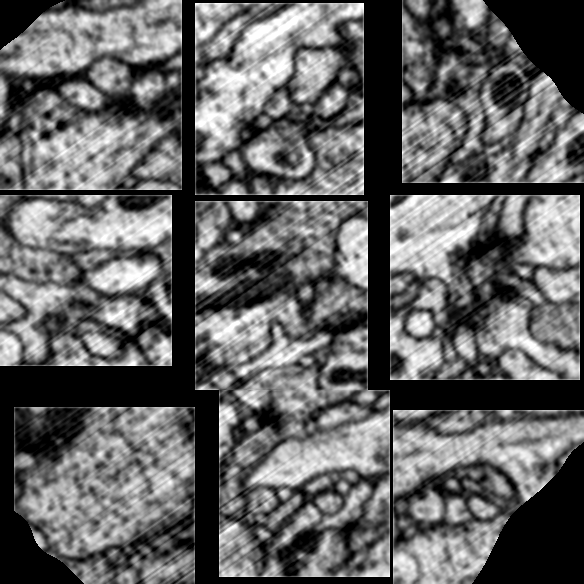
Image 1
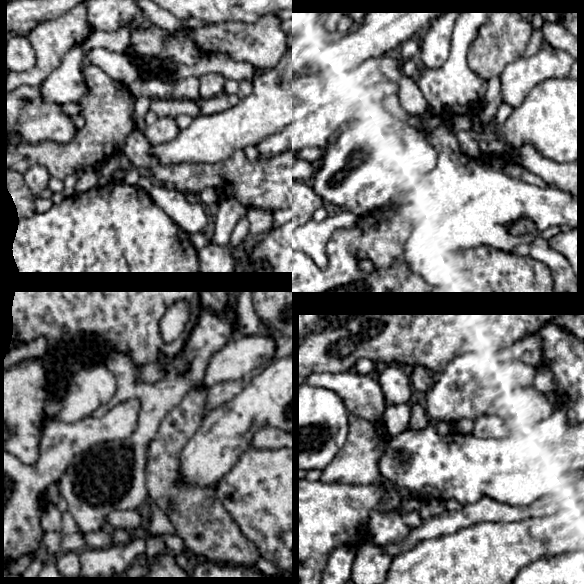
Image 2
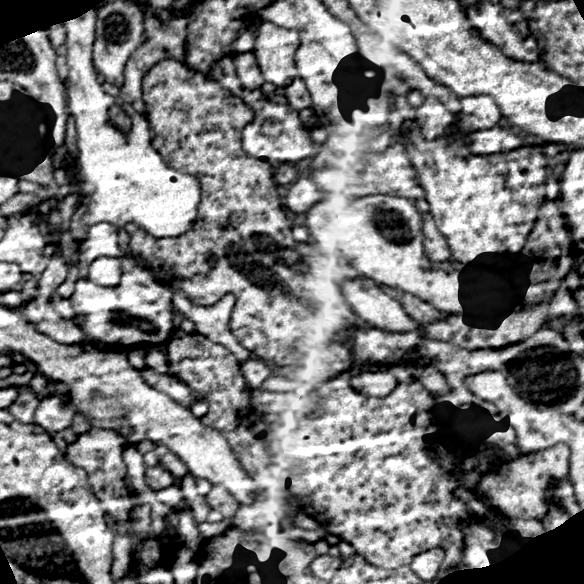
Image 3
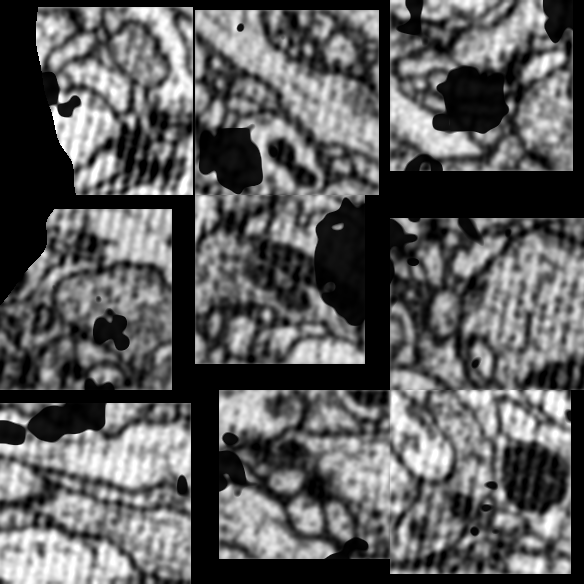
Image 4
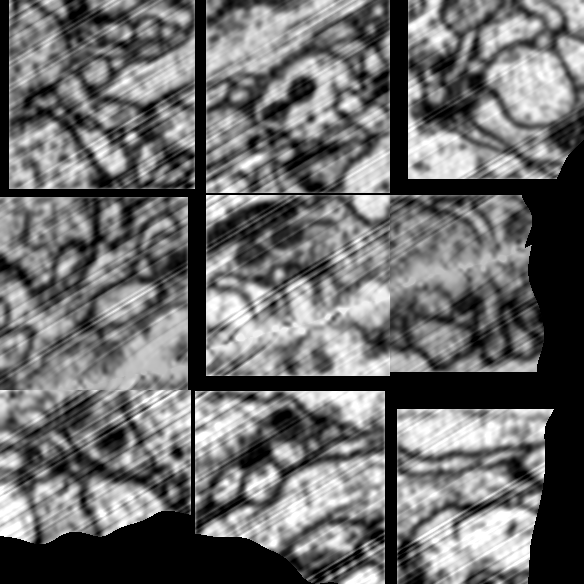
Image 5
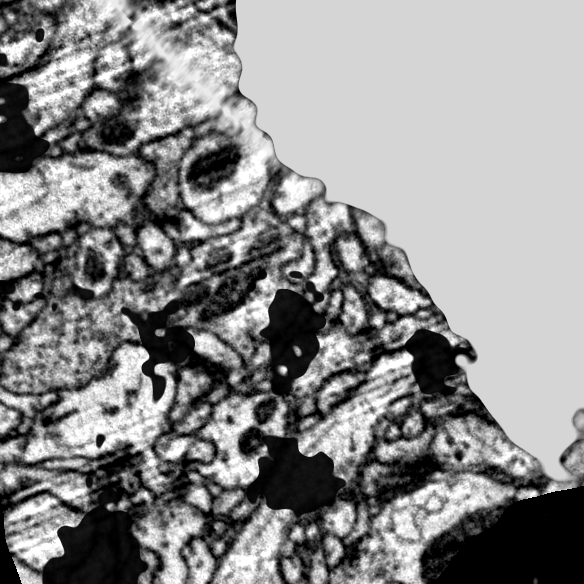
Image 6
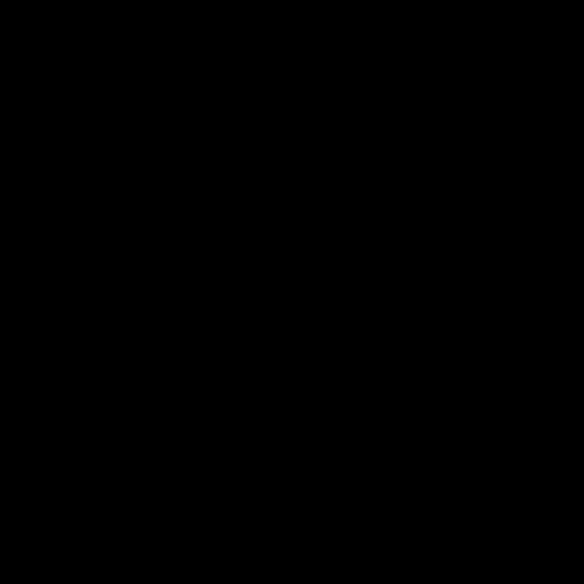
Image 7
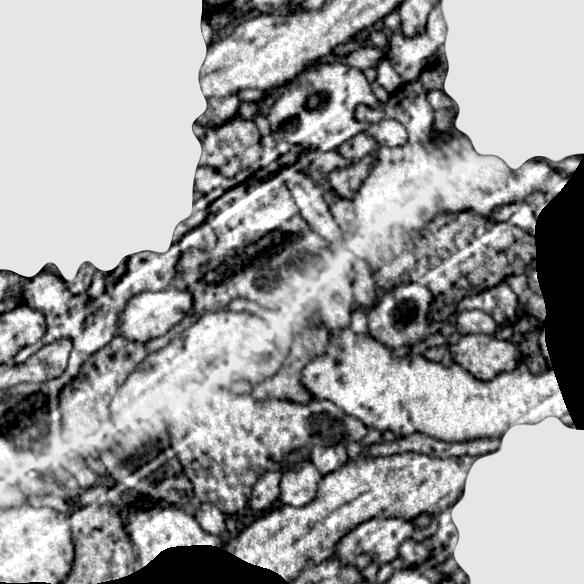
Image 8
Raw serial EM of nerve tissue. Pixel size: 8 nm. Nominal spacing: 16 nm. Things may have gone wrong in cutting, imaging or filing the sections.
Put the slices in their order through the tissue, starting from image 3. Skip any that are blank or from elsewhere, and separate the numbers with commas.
3, 2, 1, 4, 5, 6, 8

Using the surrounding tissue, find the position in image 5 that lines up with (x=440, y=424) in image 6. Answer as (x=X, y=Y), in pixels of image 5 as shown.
(x=122, y=16)

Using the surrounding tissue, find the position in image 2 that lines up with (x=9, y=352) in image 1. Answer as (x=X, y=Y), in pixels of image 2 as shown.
(x=100, y=379)

